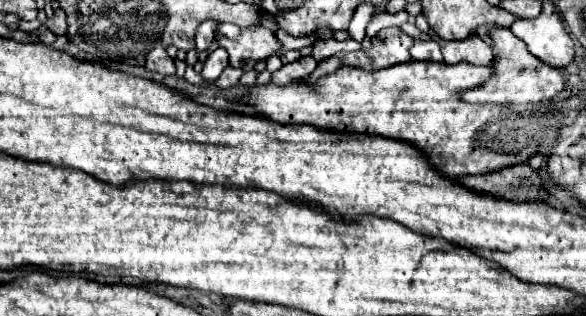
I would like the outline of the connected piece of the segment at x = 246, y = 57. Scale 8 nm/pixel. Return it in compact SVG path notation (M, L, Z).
M225 22L217 26L215 40L219 42L221 48L229 52L229 64L233 68L243 70L251 70L257 60L269 58L281 46L269 28L263 26L239 28L235 24Z

